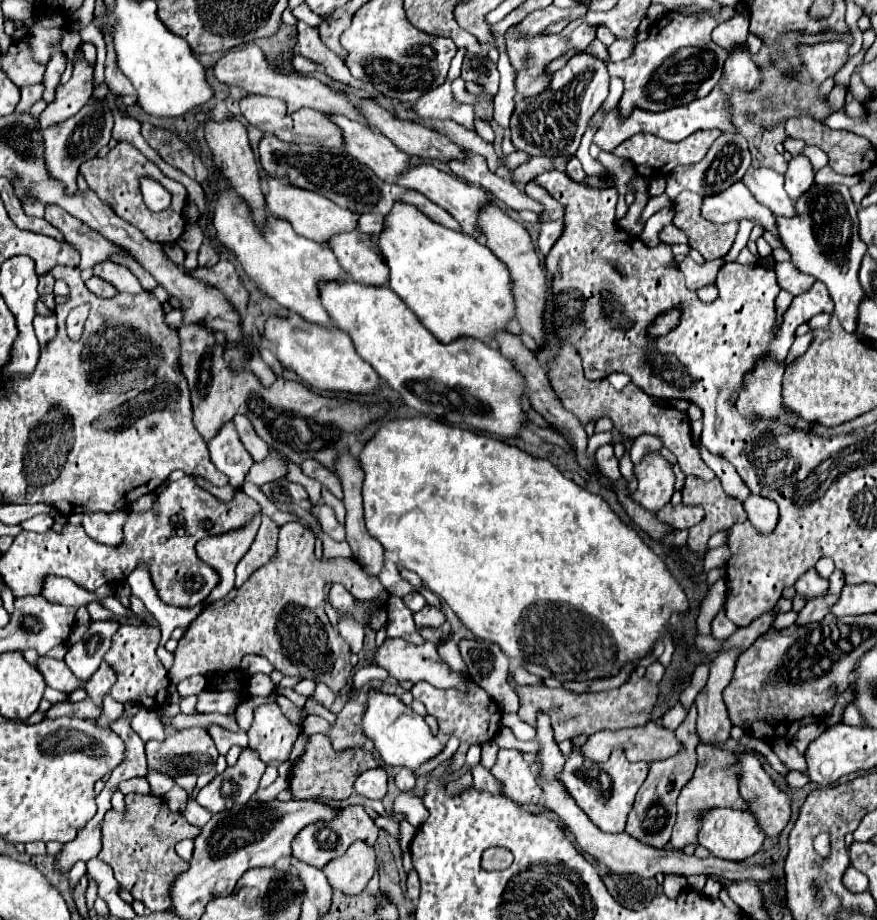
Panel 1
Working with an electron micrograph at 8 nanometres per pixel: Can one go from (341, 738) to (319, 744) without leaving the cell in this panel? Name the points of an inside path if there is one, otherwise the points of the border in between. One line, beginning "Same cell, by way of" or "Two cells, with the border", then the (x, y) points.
Two cells, with the border (309, 736), (315, 734), (327, 735), (331, 739), (332, 747), (338, 751), (343, 751), (344, 749), (349, 748), (360, 748), (361, 750), (374, 751)

